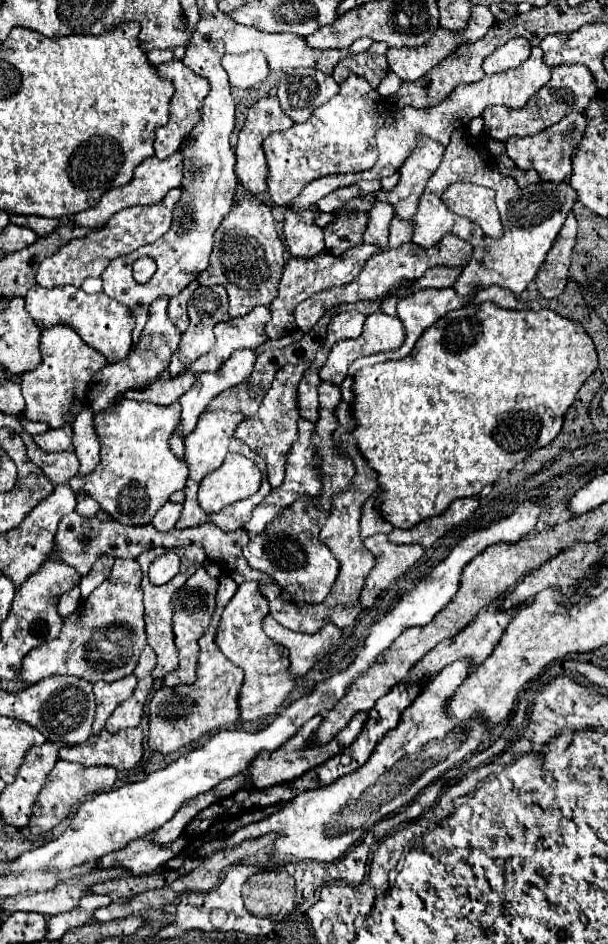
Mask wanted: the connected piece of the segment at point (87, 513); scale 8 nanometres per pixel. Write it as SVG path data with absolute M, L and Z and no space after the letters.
M79 493L77 495L77 507L75 507L75 511L79 515L83 515L83 517L93 517L99 511L99 503L95 499L87 497L85 493Z

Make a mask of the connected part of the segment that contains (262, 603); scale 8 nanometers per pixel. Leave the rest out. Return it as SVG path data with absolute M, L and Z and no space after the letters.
M257 581L243 583L243 585L239 585L237 593L227 603L227 607L221 615L221 621L219 621L219 629L215 633L215 643L217 643L219 651L233 665L241 667L245 673L241 695L237 699L239 717L243 721L261 719L261 717L277 713L277 709L287 699L287 695L291 693L291 689L295 685L295 679L289 675L287 649L283 645L271 641L261 629L261 621L267 613L269 613L269 605L259 591L259 583Z

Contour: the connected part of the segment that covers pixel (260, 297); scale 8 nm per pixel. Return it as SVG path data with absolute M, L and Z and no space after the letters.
M245 197L235 201L231 213L215 231L211 265L199 273L197 281L205 285L223 285L229 293L229 315L235 319L247 315L257 305L271 305L277 297L283 267L283 245L279 241L271 209L253 197Z

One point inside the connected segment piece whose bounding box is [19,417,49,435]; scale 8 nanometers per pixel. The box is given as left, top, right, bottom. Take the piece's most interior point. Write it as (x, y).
(34, 428)

